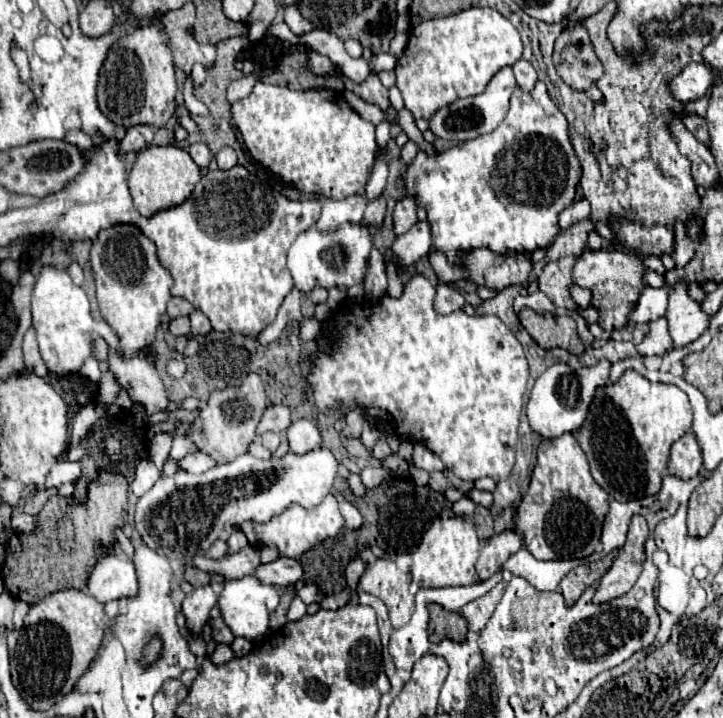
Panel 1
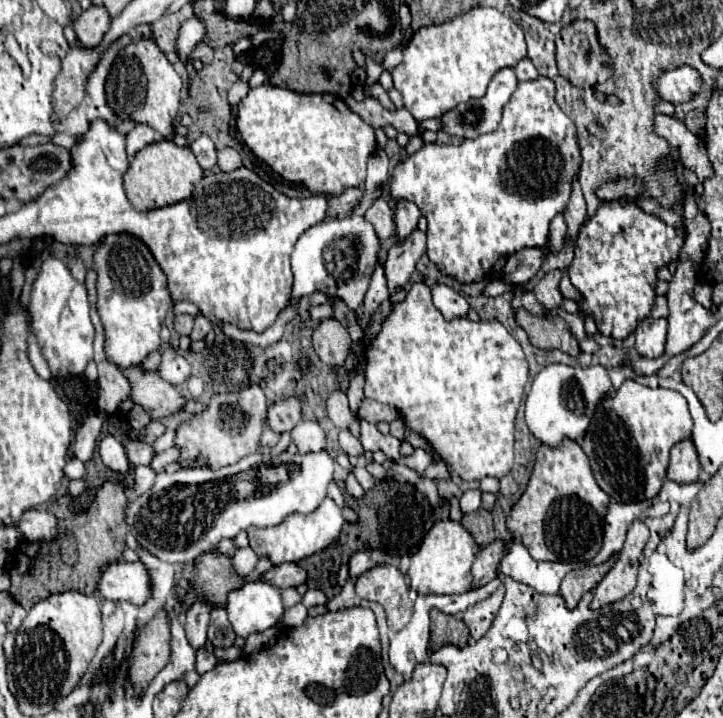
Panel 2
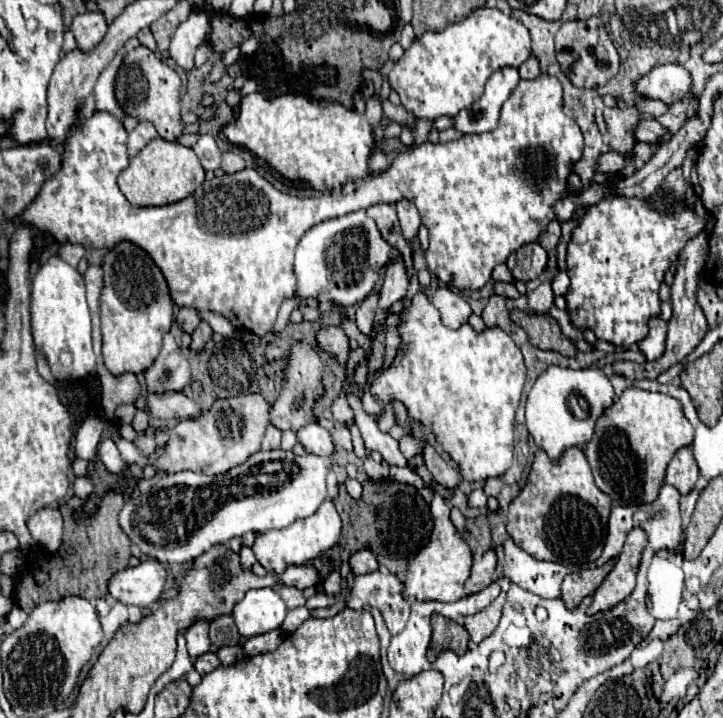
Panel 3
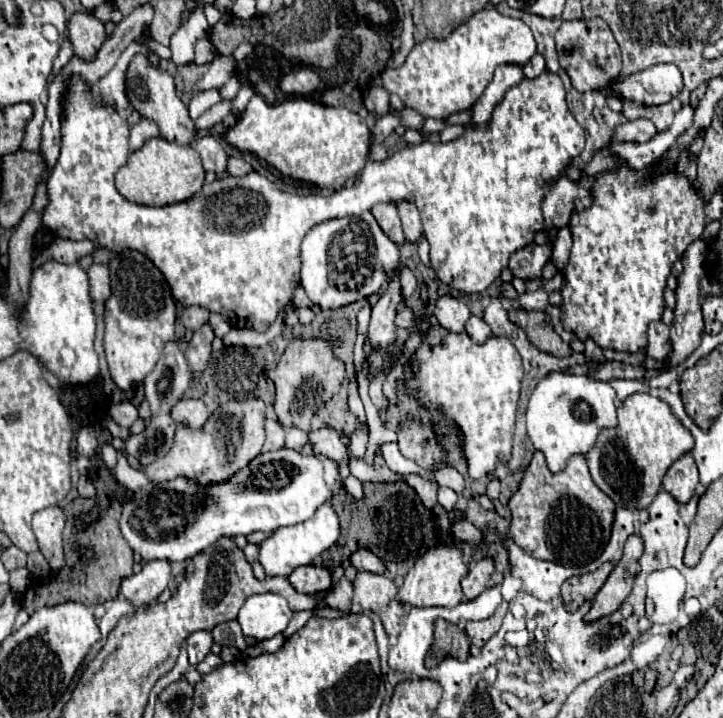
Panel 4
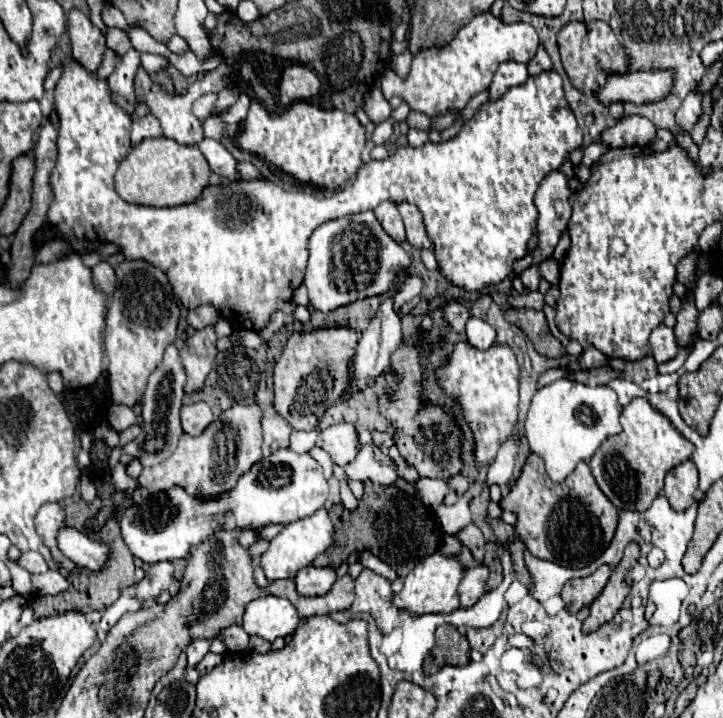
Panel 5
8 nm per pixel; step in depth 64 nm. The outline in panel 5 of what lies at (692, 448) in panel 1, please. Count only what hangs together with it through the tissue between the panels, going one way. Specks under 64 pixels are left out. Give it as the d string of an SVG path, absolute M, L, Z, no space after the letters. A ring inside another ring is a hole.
M692 460L674 466L664 480L664 496L674 510L686 510L694 502L694 490L698 488L698 470Z

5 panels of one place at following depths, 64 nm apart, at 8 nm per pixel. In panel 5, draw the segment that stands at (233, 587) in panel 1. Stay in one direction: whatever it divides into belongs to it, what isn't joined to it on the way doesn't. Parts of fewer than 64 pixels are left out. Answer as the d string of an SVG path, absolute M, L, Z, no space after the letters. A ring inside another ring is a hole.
M262 596L246 606L242 628L250 636L260 636L268 642L274 642L276 638L294 634L298 622L300 614L290 604L290 600L278 596Z

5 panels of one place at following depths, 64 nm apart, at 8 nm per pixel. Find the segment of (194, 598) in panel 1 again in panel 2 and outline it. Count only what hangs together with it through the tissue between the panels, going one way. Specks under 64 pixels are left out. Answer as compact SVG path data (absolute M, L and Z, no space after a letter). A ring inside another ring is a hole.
M196 600L190 606L186 606L186 636L192 648L200 648L206 644L206 630L210 622L210 610L214 604L210 600Z

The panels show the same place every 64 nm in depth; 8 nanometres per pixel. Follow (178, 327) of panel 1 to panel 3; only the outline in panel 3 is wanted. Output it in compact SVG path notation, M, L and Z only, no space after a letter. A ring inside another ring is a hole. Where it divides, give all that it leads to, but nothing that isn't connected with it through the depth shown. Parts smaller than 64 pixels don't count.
M180 308L178 316L176 316L176 322L178 322L178 326L180 326L182 332L192 334L194 328L196 328L196 324L200 322L198 310L194 310L194 308Z

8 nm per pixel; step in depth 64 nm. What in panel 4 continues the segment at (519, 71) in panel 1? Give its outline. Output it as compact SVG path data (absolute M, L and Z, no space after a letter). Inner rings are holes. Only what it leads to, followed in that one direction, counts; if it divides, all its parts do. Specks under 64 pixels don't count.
M534 54L534 56L522 66L524 78L536 78L536 76L540 76L544 70L546 70L546 64L544 64L544 58L542 58L540 54Z

